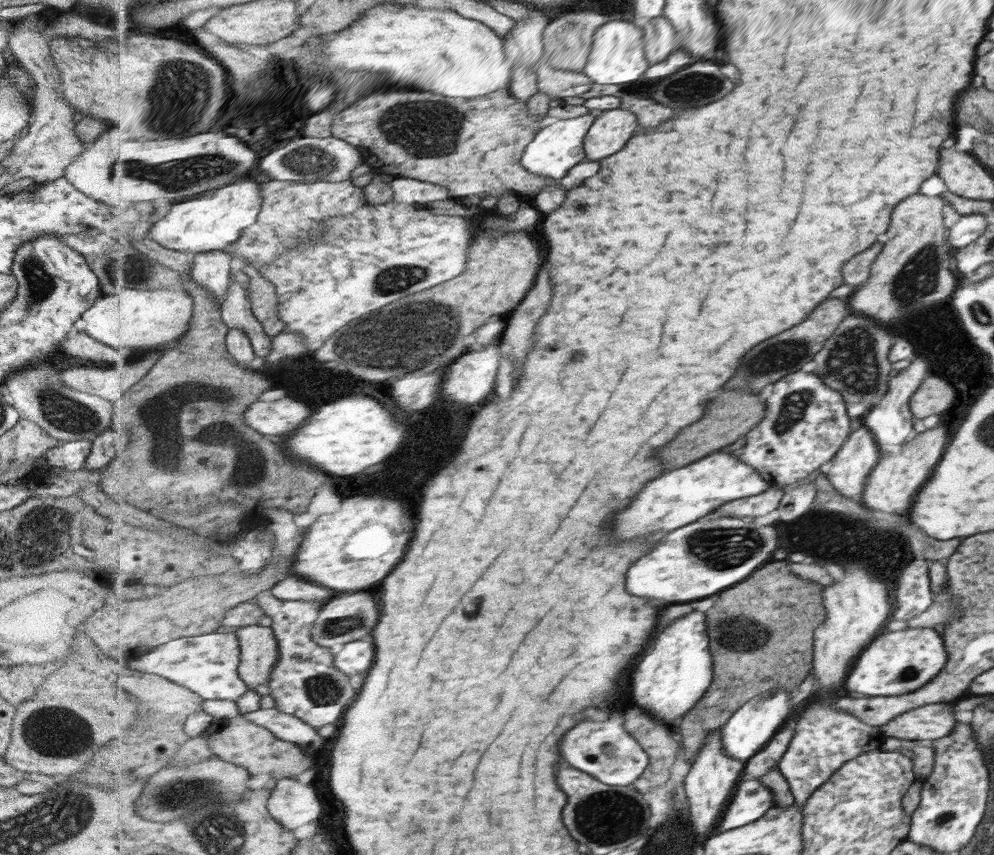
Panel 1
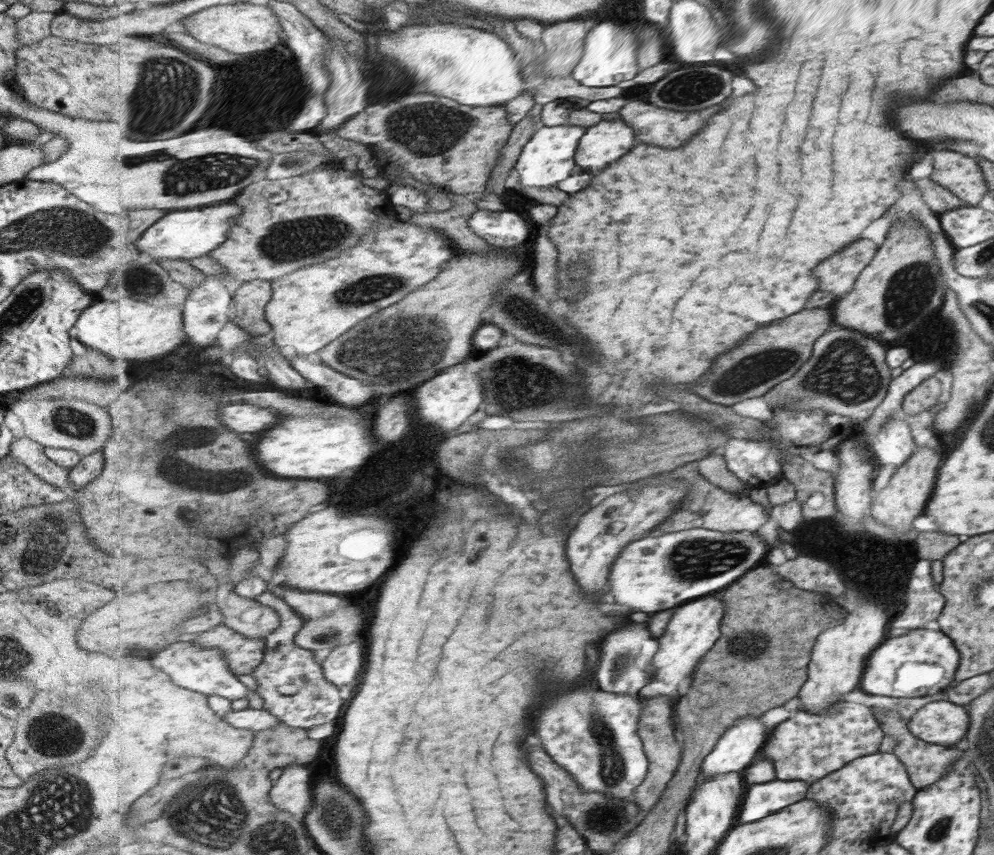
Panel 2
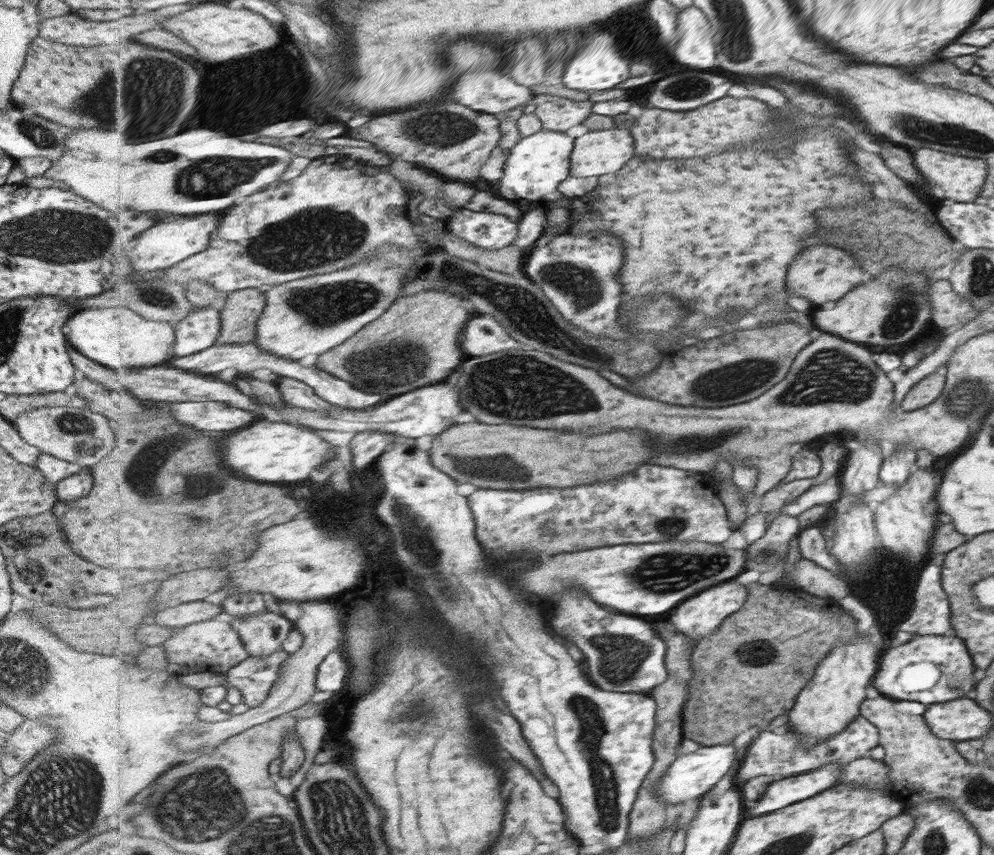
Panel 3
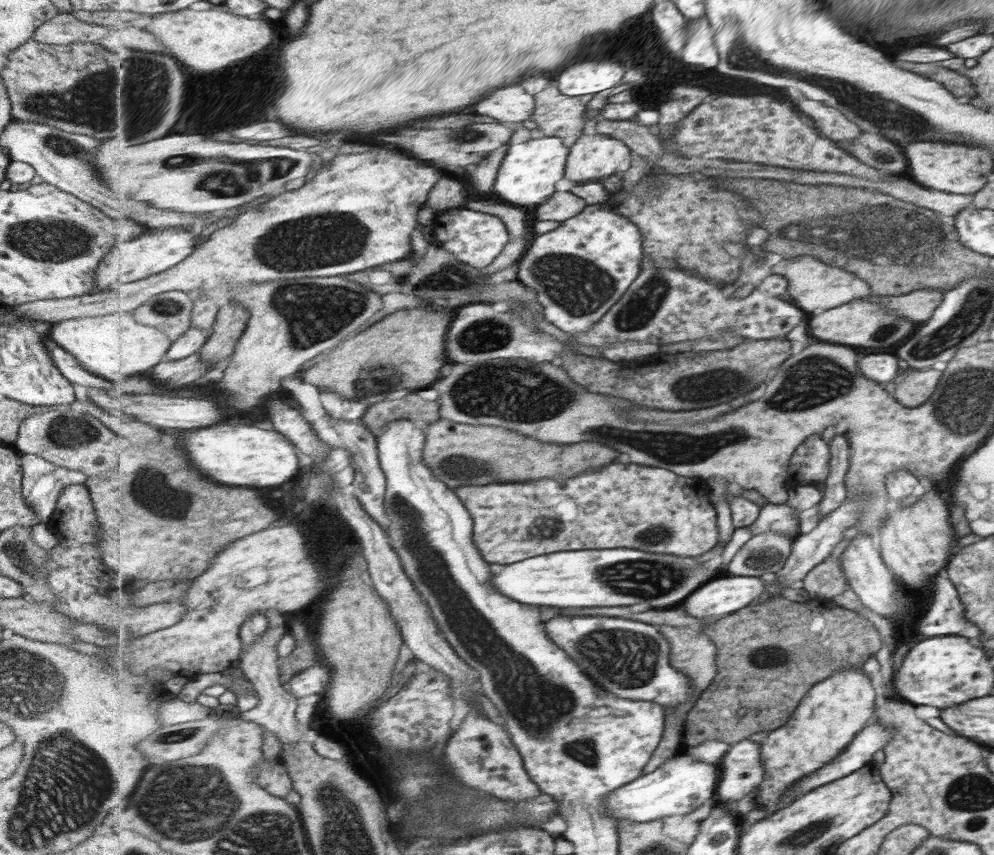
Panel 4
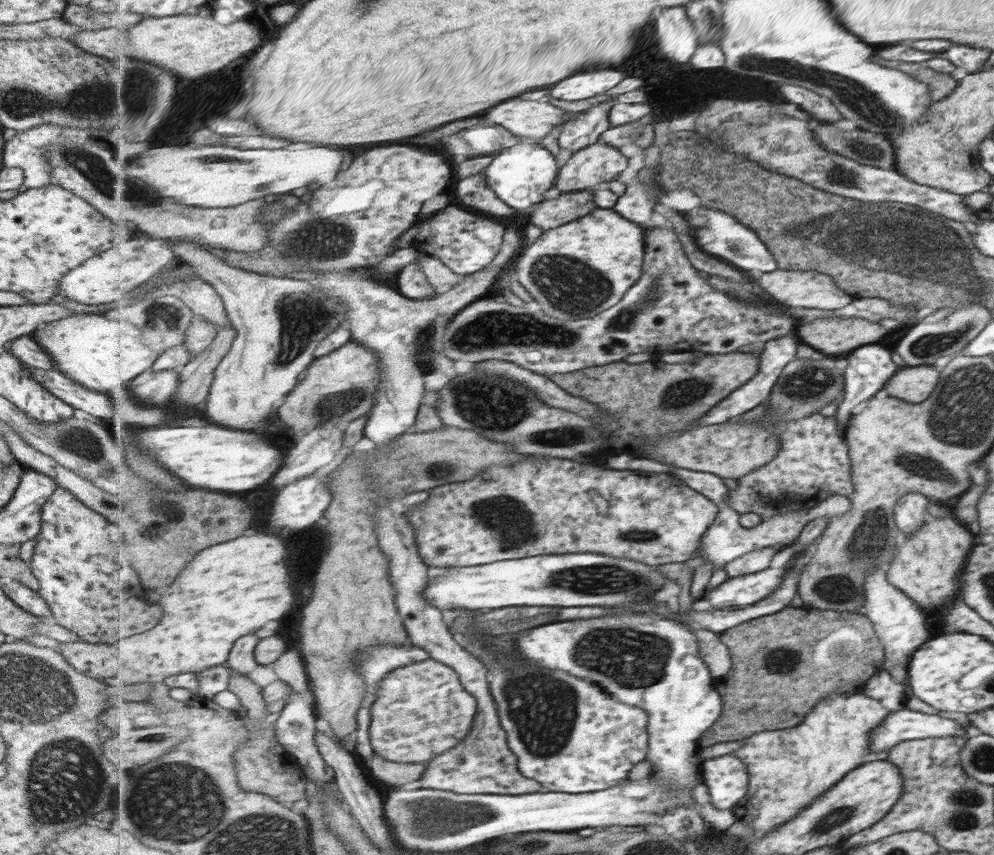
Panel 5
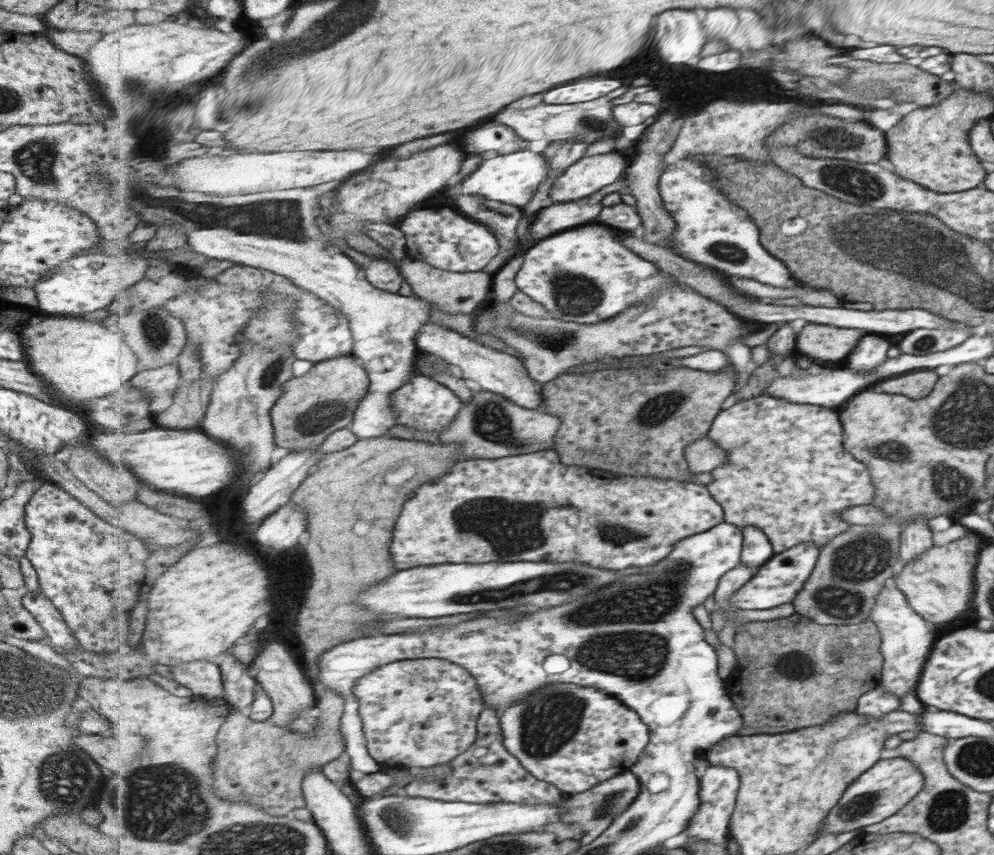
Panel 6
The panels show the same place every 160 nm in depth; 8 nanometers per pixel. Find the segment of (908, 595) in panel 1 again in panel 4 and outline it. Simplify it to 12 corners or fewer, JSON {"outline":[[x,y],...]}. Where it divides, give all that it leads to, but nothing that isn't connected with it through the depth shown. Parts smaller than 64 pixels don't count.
{"outline":[[945,572],[931,583],[929,607],[915,626],[923,636],[977,638],[963,620]]}

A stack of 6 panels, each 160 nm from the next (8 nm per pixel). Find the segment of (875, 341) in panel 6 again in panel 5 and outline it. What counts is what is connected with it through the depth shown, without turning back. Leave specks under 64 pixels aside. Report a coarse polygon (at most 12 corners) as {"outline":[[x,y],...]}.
{"outline":[[889,350],[851,352],[847,396],[835,412],[840,432],[851,410],[883,388],[895,364]]}

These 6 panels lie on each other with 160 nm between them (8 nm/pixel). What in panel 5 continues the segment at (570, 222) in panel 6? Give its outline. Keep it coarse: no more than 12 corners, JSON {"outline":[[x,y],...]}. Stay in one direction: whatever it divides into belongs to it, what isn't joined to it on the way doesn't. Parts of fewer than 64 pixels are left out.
{"outline":[[594,191],[561,193],[531,210],[547,231],[598,207]]}

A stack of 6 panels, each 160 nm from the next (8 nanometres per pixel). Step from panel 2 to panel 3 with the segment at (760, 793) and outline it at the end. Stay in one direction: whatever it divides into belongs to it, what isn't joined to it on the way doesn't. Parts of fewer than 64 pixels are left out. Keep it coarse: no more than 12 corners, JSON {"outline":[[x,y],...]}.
{"outline":[[842,765],[779,778],[749,815],[761,817],[837,784]]}

